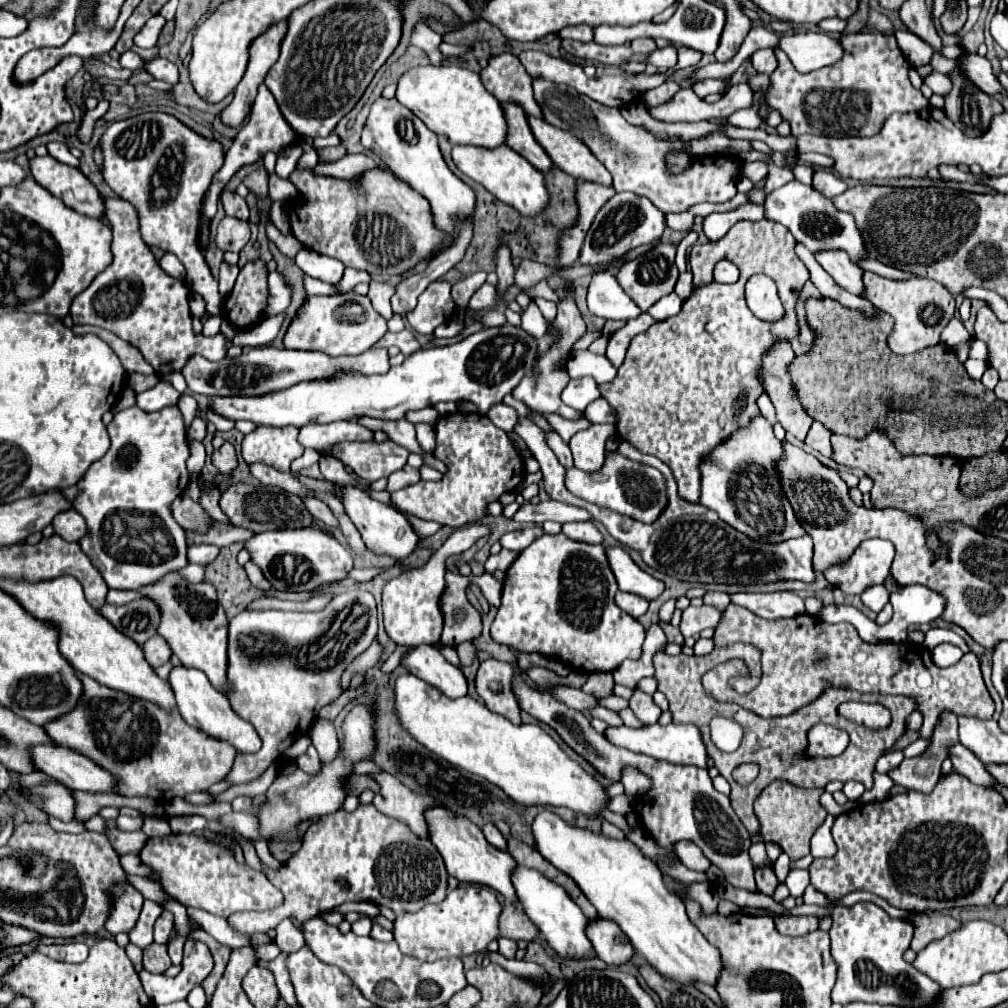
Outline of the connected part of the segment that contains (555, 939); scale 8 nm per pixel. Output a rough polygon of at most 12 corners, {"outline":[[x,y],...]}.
{"outline":[[518,866],[516,894],[562,960],[594,956],[562,886]]}

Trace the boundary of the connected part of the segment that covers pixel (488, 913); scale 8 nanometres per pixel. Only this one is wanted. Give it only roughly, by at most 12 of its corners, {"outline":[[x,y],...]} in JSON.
{"outline":[[482,884],[396,914],[394,940],[418,960],[484,952],[502,904]]}

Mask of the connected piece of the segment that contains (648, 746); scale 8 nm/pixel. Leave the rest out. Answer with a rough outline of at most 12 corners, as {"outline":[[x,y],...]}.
{"outline":[[692,724],[608,726],[614,746],[668,762],[706,766]]}

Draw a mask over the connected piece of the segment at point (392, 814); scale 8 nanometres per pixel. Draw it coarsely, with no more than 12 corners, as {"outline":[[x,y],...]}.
{"outline":[[378,774],[372,804],[428,840],[426,810],[442,806],[408,790],[396,776]]}

